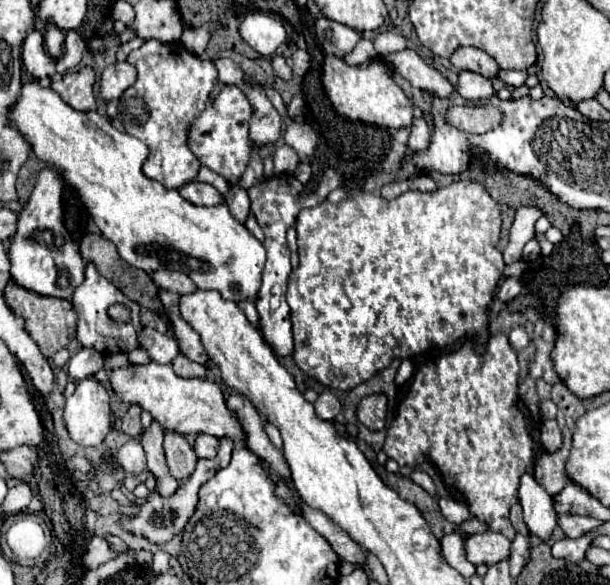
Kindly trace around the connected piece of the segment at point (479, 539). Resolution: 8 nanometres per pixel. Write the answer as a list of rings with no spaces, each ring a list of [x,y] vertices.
[[[483,532],[467,538],[467,560],[477,564],[493,566],[507,560],[511,554],[511,542],[497,532]]]

